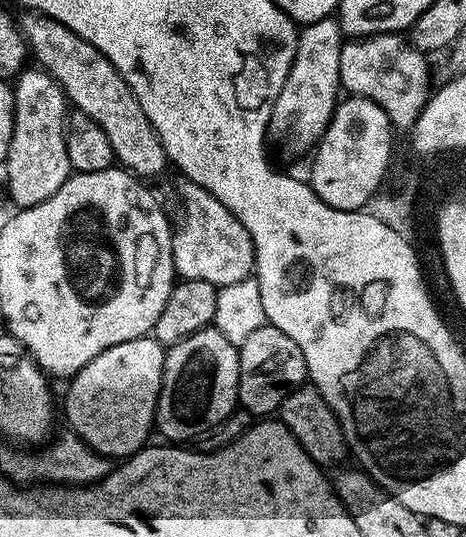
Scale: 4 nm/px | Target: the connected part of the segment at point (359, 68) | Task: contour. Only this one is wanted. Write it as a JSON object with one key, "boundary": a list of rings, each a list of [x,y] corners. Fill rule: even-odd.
{"boundary":[[[393,33],[390,35],[370,35],[366,39],[353,39],[345,42],[340,51],[341,73],[340,87],[348,95],[361,95],[370,97],[386,113],[386,117],[392,123],[393,128],[411,129],[416,124],[422,109],[428,103],[430,86],[428,87],[428,63],[425,52],[419,51],[412,46],[411,42],[403,34]]]}

